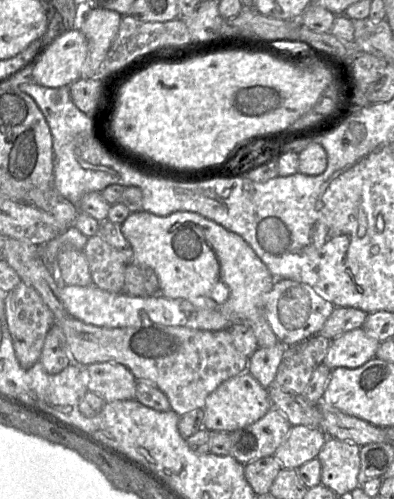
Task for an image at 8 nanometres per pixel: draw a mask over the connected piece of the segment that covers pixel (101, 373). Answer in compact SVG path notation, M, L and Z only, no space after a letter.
M95 362L86 368L88 390L102 396L106 402L135 399L137 379L123 364Z

